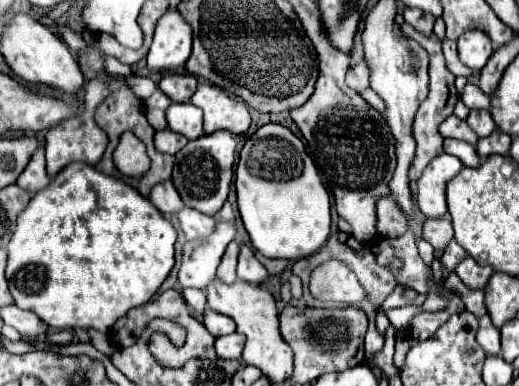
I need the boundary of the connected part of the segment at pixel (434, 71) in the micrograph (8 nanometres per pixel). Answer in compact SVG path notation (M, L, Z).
M407 22L401 24L401 32L403 32L405 36L415 38L415 40L429 52L429 58L431 58L431 64L429 64L429 76L431 76L429 96L421 102L421 106L419 106L419 110L417 110L417 114L415 114L415 122L413 122L413 138L415 138L415 142L417 142L417 150L415 150L415 158L413 158L413 164L411 164L411 170L409 170L409 178L411 178L411 180L417 180L417 178L421 176L421 172L425 170L425 166L427 166L437 154L443 152L443 138L439 136L437 128L439 128L439 124L441 124L447 116L453 114L453 108L455 108L459 96L457 96L457 90L455 90L455 76L453 76L453 74L447 70L447 66L445 66L439 38L437 38L435 34L425 36L425 34L417 32L417 28L409 26Z

